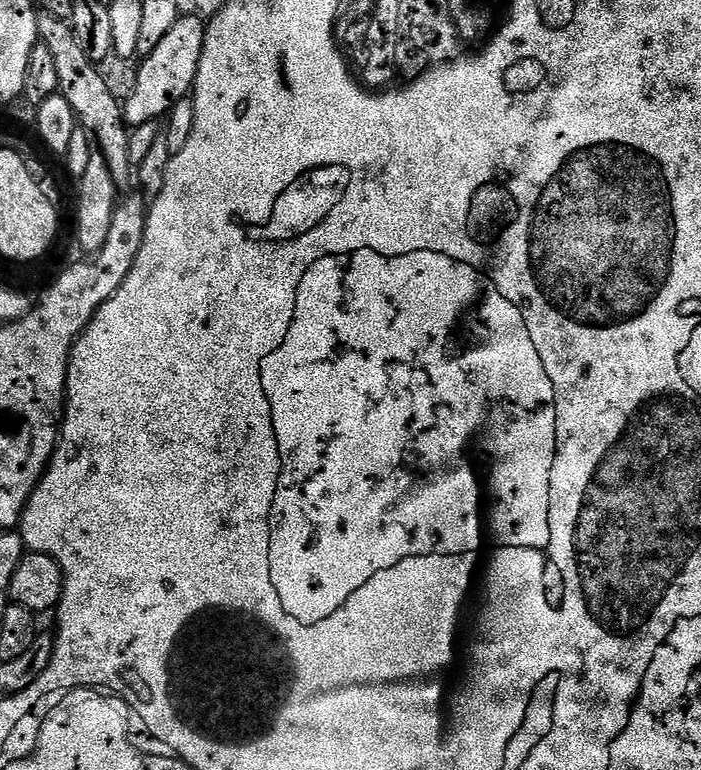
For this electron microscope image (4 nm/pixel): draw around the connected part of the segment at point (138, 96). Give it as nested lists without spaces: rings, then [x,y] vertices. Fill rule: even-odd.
[[[182,14],[170,26],[166,38],[150,50],[150,54],[139,61],[140,69],[136,72],[136,81],[132,84],[132,93],[128,101],[123,101],[124,122],[132,128],[142,126],[146,122],[157,122],[167,117],[172,107],[180,100],[189,99],[196,86],[198,62],[202,62],[202,46],[206,24],[199,15]]]

